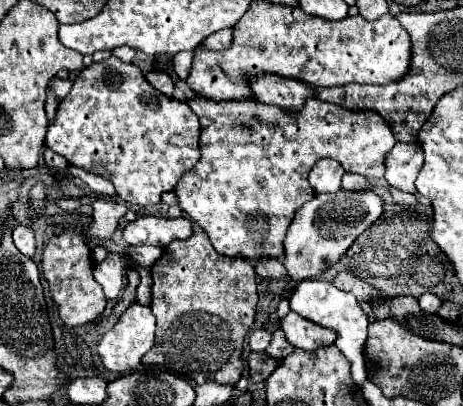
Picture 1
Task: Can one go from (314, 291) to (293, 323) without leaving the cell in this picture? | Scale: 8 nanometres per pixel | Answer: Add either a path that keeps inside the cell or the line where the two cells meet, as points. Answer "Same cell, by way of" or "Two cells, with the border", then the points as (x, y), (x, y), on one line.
Two cells, with the border (291, 311), (301, 314), (304, 318), (318, 324), (318, 326), (333, 330), (336, 335), (336, 341), (333, 345)

